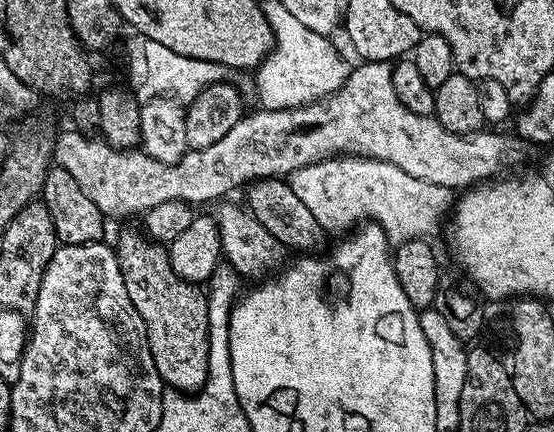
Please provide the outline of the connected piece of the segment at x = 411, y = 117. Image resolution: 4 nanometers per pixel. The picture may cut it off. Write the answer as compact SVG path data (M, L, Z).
M362 62L355 65L338 91L314 103L308 103L307 106L282 111L258 108L255 111L255 114L243 113L239 122L216 144L199 150L187 149L186 155L175 166L160 164L138 148L116 150L109 142L94 136L87 137L81 130L73 128L67 128L63 134L57 135L53 143L52 158L60 168L64 168L64 172L70 173L76 179L84 196L88 196L88 200L92 200L92 204L96 204L96 208L100 208L100 212L110 219L126 218L129 214L141 216L147 210L156 208L156 204L164 204L164 200L180 200L191 204L217 203L230 196L237 186L245 187L257 178L289 176L296 172L296 168L304 168L313 162L322 162L325 158L335 156L361 156L391 162L396 164L396 168L404 168L408 176L416 176L420 180L428 180L428 184L440 184L448 187L451 192L458 192L463 188L473 188L487 180L497 179L506 172L501 170L520 165L531 150L517 136L509 138L506 134L486 134L487 132L457 134L448 132L448 128L444 128L444 124L440 124L433 116L416 116L416 112L408 112L408 108L404 108L404 104L396 100L396 90L392 88L392 66L388 62Z

